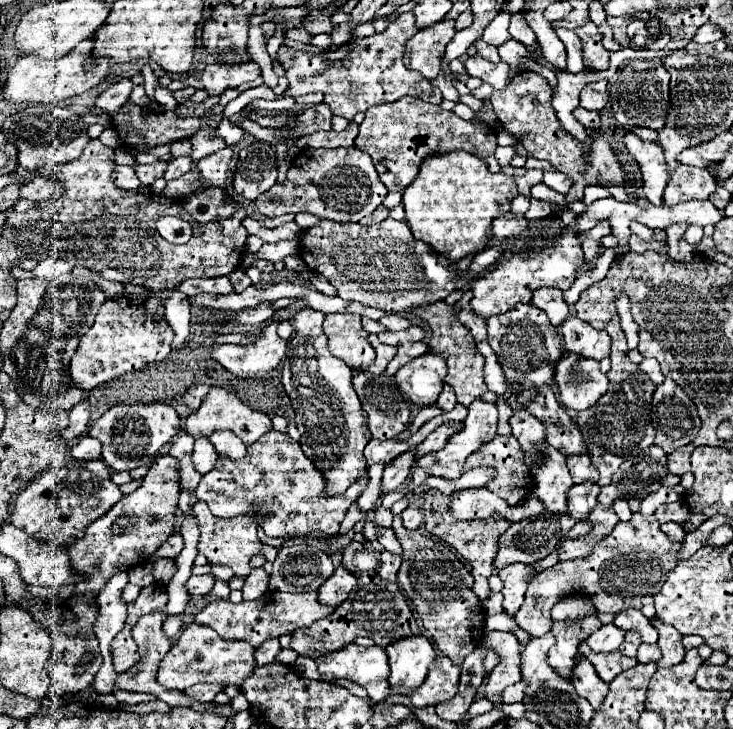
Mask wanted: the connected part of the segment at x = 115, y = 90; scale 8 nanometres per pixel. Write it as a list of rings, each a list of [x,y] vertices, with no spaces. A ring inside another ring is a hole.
[[[122,79],[122,81],[114,83],[110,89],[106,89],[96,99],[96,107],[102,109],[104,113],[116,113],[118,109],[122,109],[130,101],[130,93],[132,93],[132,81]]]

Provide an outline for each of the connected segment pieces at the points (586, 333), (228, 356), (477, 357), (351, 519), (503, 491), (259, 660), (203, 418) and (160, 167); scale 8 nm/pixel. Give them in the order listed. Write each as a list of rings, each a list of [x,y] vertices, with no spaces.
[[[568,317],[562,323],[560,333],[562,333],[564,349],[570,353],[578,353],[582,357],[596,361],[602,361],[604,357],[610,355],[610,345],[612,345],[610,335],[606,331],[594,329],[590,323],[578,317]]]
[[[276,321],[268,323],[260,337],[250,345],[214,345],[210,355],[240,379],[262,379],[276,369],[286,355],[288,343],[278,337],[276,327]]]
[[[436,301],[436,303],[430,303],[426,307],[418,307],[418,309],[412,309],[412,313],[424,321],[428,321],[428,327],[430,331],[434,333],[434,349],[432,351],[438,351],[446,365],[448,365],[448,375],[446,375],[446,383],[454,387],[456,391],[456,397],[458,397],[458,403],[462,405],[470,405],[474,399],[478,399],[480,395],[484,395],[488,389],[486,389],[486,383],[484,383],[484,359],[482,355],[476,351],[476,341],[474,337],[470,335],[470,331],[458,321],[456,313],[454,313],[454,307],[444,303],[444,301]]]
[[[354,503],[350,509],[348,509],[348,515],[344,517],[344,521],[342,521],[342,525],[340,525],[340,529],[344,527],[346,529],[346,533],[358,523],[358,521],[364,521],[368,517],[368,513],[366,511],[362,511],[362,509],[358,509],[358,505]]]
[[[496,435],[490,443],[482,445],[474,453],[488,453],[484,457],[486,467],[492,467],[496,471],[494,479],[484,485],[488,491],[500,495],[510,505],[518,505],[522,499],[528,499],[532,495],[534,479],[530,471],[522,467],[522,449],[512,435]]]
[[[278,639],[266,641],[262,647],[258,647],[258,649],[254,651],[256,667],[262,667],[262,665],[266,665],[266,663],[274,663],[278,651],[280,651],[280,641],[278,641]]]
[[[212,387],[208,395],[202,399],[202,405],[186,419],[186,433],[196,439],[196,437],[210,437],[218,429],[232,431],[244,441],[244,445],[252,445],[256,439],[260,439],[264,433],[272,429],[272,421],[266,413],[254,411],[248,405],[244,405],[234,393],[222,387]]]
[[[158,161],[158,163],[152,163],[152,165],[138,165],[136,167],[138,179],[144,185],[152,185],[156,179],[160,179],[166,173],[166,165],[168,165],[166,161]]]

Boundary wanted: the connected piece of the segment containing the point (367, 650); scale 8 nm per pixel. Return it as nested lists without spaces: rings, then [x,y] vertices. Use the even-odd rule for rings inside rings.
[[[350,643],[350,645],[346,645],[346,647],[340,649],[340,651],[332,651],[332,653],[326,653],[326,655],[322,655],[322,657],[318,657],[318,659],[316,659],[316,665],[318,665],[318,671],[320,671],[320,675],[322,675],[322,681],[334,683],[334,679],[348,679],[348,681],[352,681],[352,683],[364,687],[368,696],[375,703],[381,702],[390,694],[390,691],[388,691],[390,690],[388,685],[390,673],[388,657],[386,657],[384,649],[378,647],[378,645],[362,647],[362,645]]]

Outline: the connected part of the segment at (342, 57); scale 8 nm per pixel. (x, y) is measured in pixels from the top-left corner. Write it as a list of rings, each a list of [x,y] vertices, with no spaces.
[[[402,13],[396,21],[392,21],[388,25],[388,29],[384,33],[376,33],[372,37],[364,37],[364,39],[350,39],[346,45],[340,45],[334,51],[326,51],[324,55],[310,55],[304,51],[294,51],[290,47],[280,47],[278,55],[282,61],[282,67],[286,71],[288,77],[288,95],[290,97],[298,97],[298,95],[306,95],[306,93],[316,93],[322,91],[326,95],[326,105],[330,107],[330,111],[334,115],[340,115],[348,121],[352,121],[352,117],[360,111],[366,111],[372,105],[380,105],[380,103],[394,103],[404,95],[412,95],[412,97],[420,97],[428,103],[440,105],[442,103],[442,95],[440,91],[418,71],[410,71],[402,59],[404,59],[404,43],[418,31],[416,23],[414,23],[414,15],[412,13]]]

